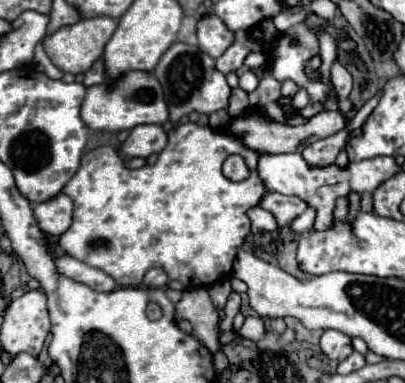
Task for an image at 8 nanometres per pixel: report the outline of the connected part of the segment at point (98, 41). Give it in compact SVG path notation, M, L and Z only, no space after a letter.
M93 17L93 19L81 19L75 25L69 27L61 27L59 31L55 31L51 37L45 39L45 53L49 55L49 59L63 71L63 73L85 73L91 69L91 65L101 59L105 43L109 41L109 37L113 35L113 31L117 29L117 21L111 17Z

